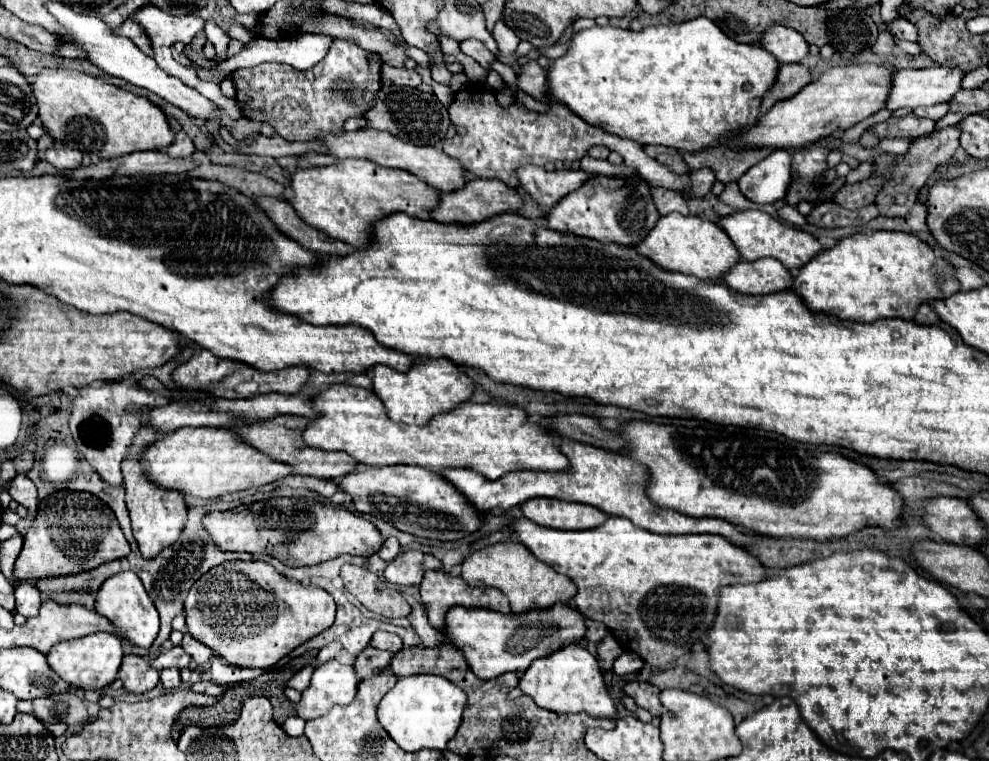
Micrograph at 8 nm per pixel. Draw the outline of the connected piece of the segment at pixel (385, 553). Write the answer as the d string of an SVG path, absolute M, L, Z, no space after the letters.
M387 537L383 547L381 547L381 551L379 551L379 557L385 559L385 561L393 561L399 555L399 551L401 551L401 547L399 547L397 539L395 537Z

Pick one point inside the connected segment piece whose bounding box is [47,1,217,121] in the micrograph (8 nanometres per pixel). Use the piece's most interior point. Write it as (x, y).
(119, 56)

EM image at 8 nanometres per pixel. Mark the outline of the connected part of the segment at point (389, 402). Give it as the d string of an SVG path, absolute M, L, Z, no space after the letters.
M423 359L423 363L413 365L407 373L399 373L387 365L377 365L373 369L373 389L385 403L393 421L421 427L433 417L467 403L475 391L475 383L447 359Z

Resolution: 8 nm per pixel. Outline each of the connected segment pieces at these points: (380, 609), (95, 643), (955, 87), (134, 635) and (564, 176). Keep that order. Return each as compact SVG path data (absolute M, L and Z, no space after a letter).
M343 565L341 579L345 589L369 611L381 617L407 617L411 613L409 603L401 597L399 591L385 585L385 581L357 565Z
M93 633L73 641L69 639L69 641L53 645L51 651L47 653L47 661L59 677L63 677L73 687L93 689L93 691L99 691L117 679L121 659L123 659L121 639L111 633Z
M927 67L927 69L903 69L895 71L887 109L897 111L901 107L929 107L947 103L959 89L965 71L959 67Z
M121 571L121 573L109 577L101 585L101 591L97 593L97 599L95 599L95 611L99 615L107 617L117 627L119 637L129 639L139 647L151 647L151 643L155 641L155 637L159 633L159 613L153 605L153 601L149 599L141 579L133 571Z
M527 165L517 171L521 187L545 209L551 209L565 195L579 189L591 175L583 169L559 169L545 171L543 167Z

